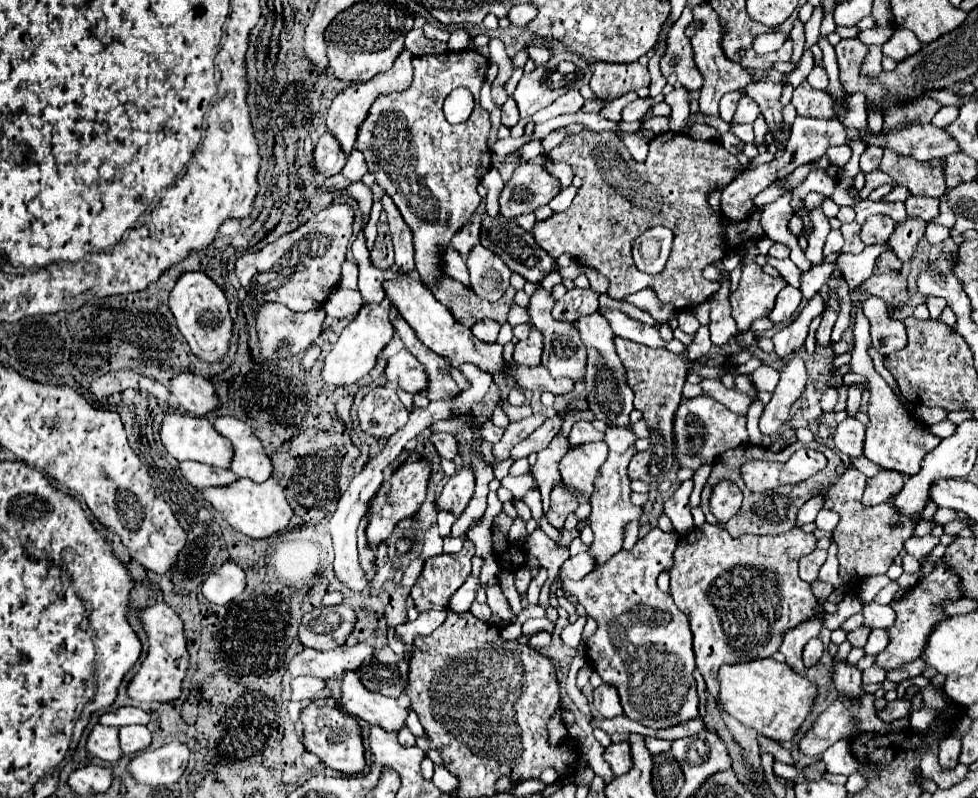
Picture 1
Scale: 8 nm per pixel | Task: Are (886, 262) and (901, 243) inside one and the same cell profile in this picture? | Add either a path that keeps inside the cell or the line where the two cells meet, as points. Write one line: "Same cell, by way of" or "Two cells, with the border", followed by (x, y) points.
Two cells, with the border (889, 248), (891, 250), (894, 250), (894, 253), (896, 253), (898, 259), (900, 259), (900, 261), (903, 264)

